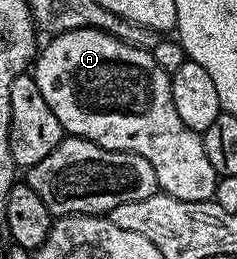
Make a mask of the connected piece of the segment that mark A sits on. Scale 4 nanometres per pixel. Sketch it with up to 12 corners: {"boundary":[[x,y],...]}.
{"boundary":[[55,34],[34,76],[65,134],[137,153],[174,199],[211,201],[203,136],[154,55]]}

